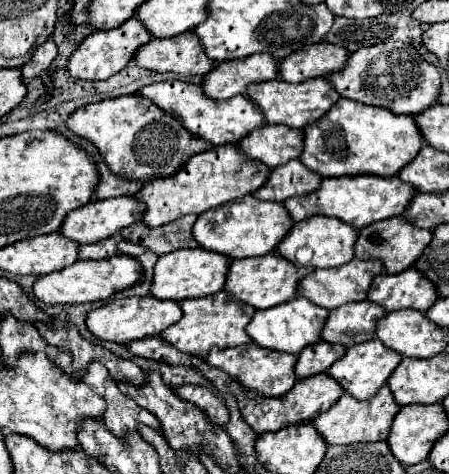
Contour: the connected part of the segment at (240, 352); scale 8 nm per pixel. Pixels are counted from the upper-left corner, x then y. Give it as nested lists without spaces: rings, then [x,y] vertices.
[[[255,343],[247,345],[247,347],[227,347],[227,349],[213,349],[207,357],[207,361],[217,367],[223,369],[225,373],[229,373],[233,379],[237,379],[243,387],[257,391],[259,395],[267,395],[267,397],[281,397],[283,393],[287,393],[295,381],[295,363],[297,363],[297,355],[291,353],[279,353],[279,351],[269,351],[263,349]]]

